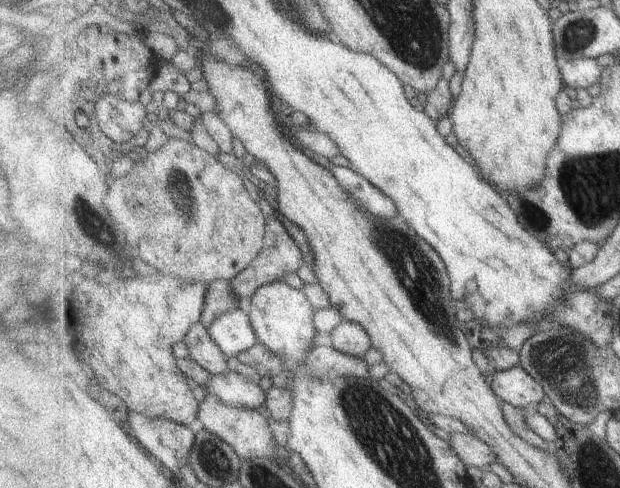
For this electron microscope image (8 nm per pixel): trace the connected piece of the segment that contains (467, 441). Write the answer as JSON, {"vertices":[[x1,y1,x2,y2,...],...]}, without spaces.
{"vertices":[[452,433,450,444,454,453,466,464,466,466,477,466,481,469,492,462,497,462,497,455,488,444,479,440,471,433]]}

